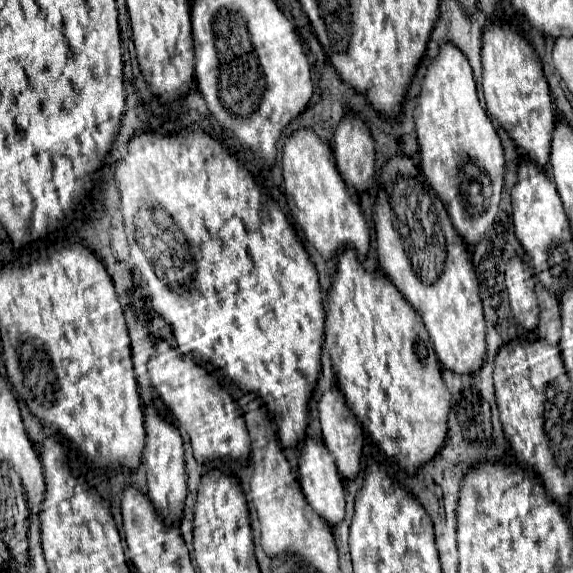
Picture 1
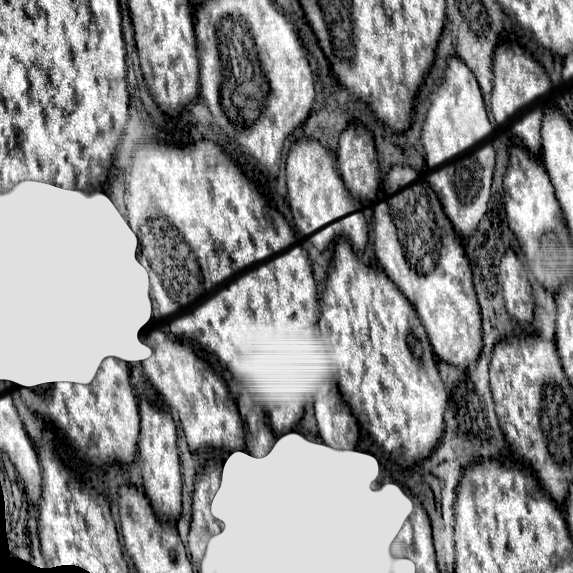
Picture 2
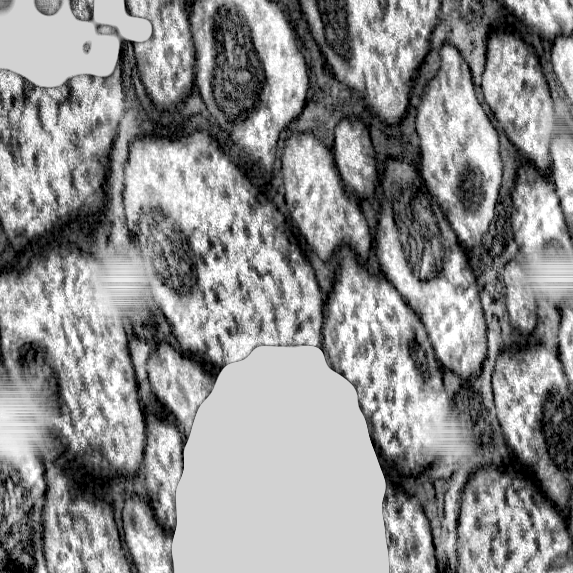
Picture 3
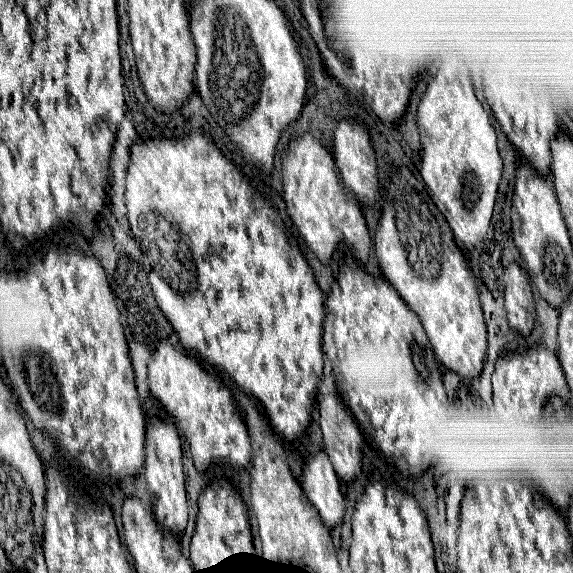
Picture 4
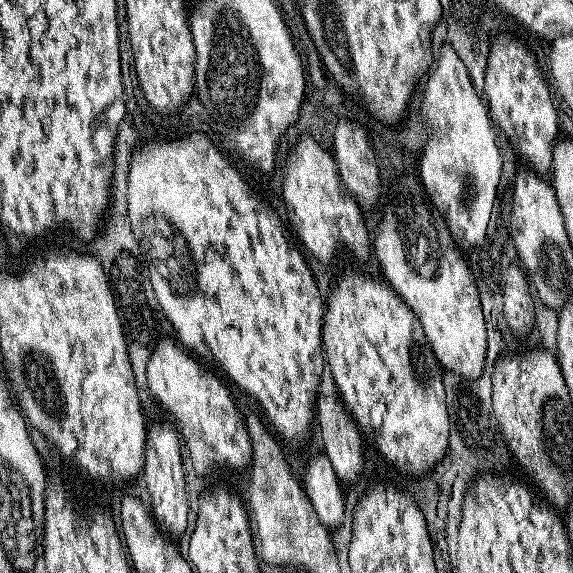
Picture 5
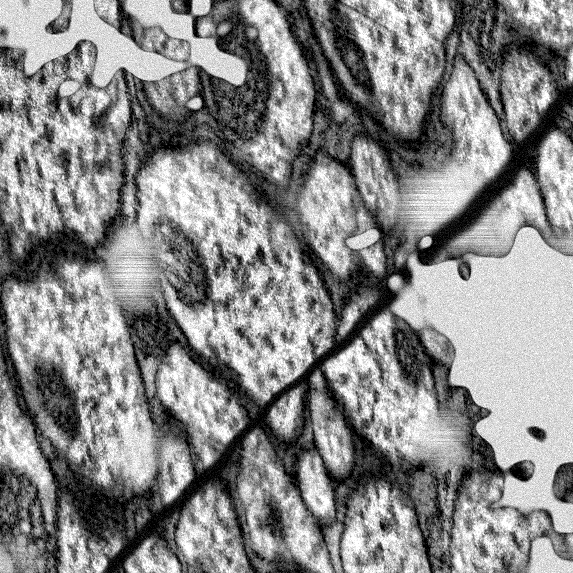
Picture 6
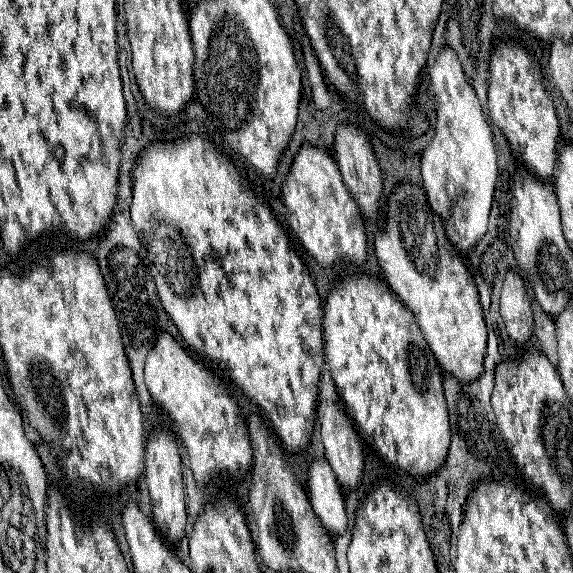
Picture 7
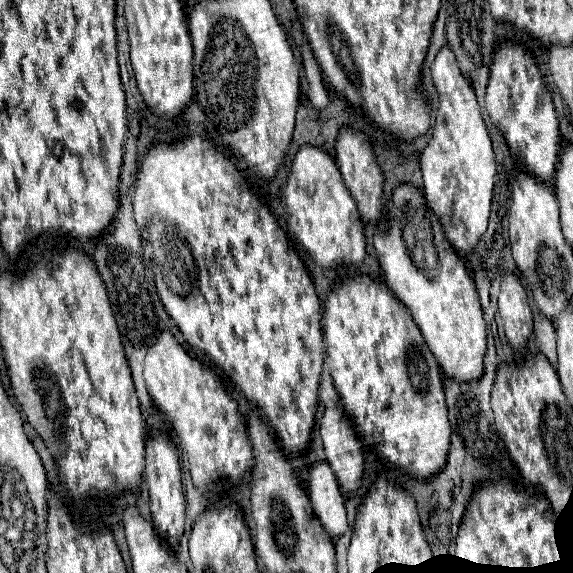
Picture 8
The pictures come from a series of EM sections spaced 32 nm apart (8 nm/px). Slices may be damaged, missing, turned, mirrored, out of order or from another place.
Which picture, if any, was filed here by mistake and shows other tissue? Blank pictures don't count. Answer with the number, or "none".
none

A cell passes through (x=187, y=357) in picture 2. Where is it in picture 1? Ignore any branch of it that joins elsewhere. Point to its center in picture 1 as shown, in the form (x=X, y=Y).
(x=214, y=423)

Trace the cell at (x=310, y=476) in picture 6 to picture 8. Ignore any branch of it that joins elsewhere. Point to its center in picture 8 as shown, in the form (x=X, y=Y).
(x=326, y=496)

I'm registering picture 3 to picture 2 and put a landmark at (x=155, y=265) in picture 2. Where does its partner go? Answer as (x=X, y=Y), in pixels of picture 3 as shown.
(x=149, y=253)

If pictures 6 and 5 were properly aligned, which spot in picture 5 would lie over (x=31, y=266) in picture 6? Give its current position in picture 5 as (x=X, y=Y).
(x=24, y=260)

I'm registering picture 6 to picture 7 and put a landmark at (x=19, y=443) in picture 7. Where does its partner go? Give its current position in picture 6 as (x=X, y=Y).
(x=30, y=452)

